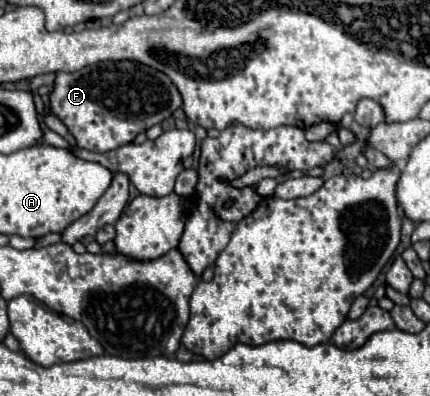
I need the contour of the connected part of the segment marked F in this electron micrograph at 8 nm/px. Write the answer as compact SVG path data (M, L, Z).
M101 62L93 66L85 66L77 72L59 72L55 78L55 88L51 92L51 112L63 120L69 132L75 136L77 146L93 152L109 152L123 144L135 140L139 132L145 132L153 124L161 124L181 106L181 96L175 84L159 70L153 70L139 62Z

